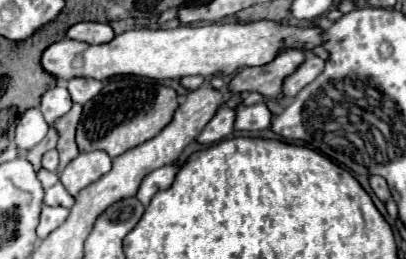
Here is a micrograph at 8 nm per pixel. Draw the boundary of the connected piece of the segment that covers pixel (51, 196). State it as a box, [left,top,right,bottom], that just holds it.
[45,183,75,207]

